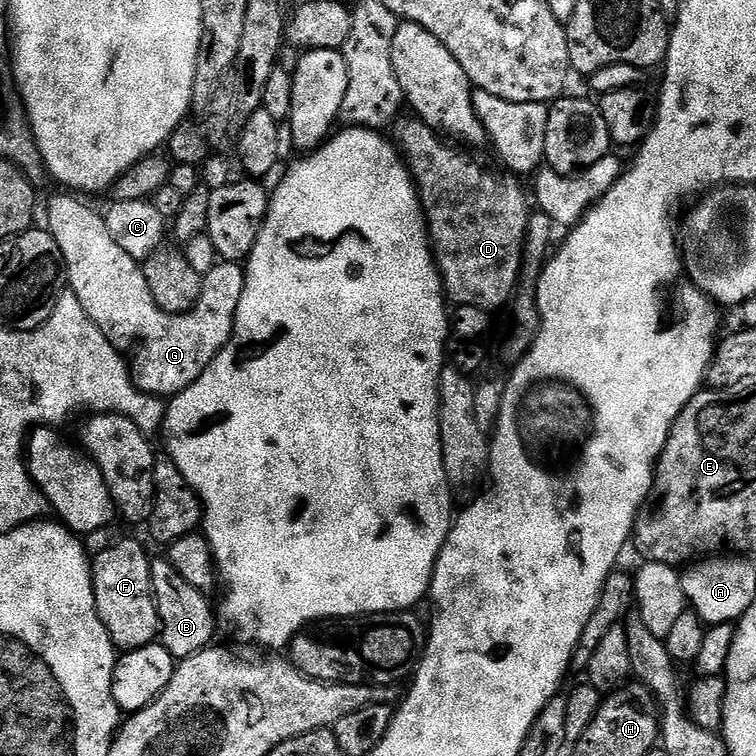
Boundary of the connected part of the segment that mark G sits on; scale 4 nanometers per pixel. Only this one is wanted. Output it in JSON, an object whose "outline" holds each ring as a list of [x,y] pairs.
{"outline":[[[72,194],[64,195],[68,196],[49,198],[46,231],[54,238],[54,242],[58,242],[58,250],[62,250],[66,280],[71,291],[78,294],[82,310],[86,310],[94,326],[98,326],[98,330],[106,334],[106,338],[116,349],[127,352],[130,348],[136,348],[133,356],[130,356],[130,367],[132,380],[140,392],[161,398],[177,396],[205,372],[231,338],[238,302],[241,301],[242,290],[245,288],[244,268],[235,261],[219,261],[208,274],[203,275],[200,297],[190,311],[180,312],[178,315],[162,311],[154,302],[143,265],[127,254],[110,236],[104,216],[96,213],[90,205],[83,204],[80,201],[83,199]]]}

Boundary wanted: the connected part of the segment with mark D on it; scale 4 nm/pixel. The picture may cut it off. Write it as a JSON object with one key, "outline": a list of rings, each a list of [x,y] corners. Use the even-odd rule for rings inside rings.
{"outline":[[[400,118],[395,121],[394,143],[404,157],[404,163],[407,164],[408,171],[416,182],[416,190],[420,193],[424,218],[428,222],[430,247],[436,257],[436,266],[440,269],[440,278],[444,281],[447,299],[456,306],[478,306],[490,314],[495,313],[495,308],[502,307],[504,303],[507,305],[513,299],[521,282],[524,240],[527,238],[530,215],[529,193],[528,196],[524,193],[524,188],[516,181],[519,179],[515,175],[495,176],[468,153],[471,151],[453,146],[438,135],[437,129],[423,120],[411,119]]]}

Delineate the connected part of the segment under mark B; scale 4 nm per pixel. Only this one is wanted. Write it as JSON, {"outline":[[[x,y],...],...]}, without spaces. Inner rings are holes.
{"outline":[[[166,558],[152,560],[152,597],[156,599],[156,609],[160,615],[158,640],[169,657],[182,661],[213,643],[212,634],[218,620],[213,605],[212,608],[208,605],[209,597],[190,586],[190,582],[186,582],[186,578],[182,578],[182,574],[178,574]]]}

